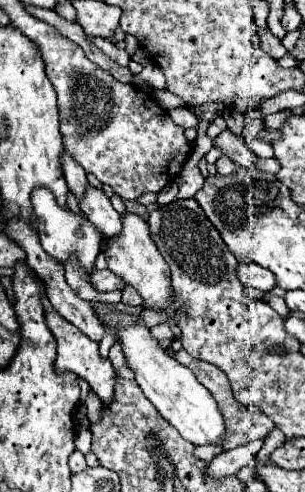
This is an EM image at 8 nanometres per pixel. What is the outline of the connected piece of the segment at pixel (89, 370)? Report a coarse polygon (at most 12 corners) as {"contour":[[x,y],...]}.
{"contour":[[45,296],[47,328],[57,340],[57,372],[89,382],[113,402],[115,372],[97,342],[75,328]]}

